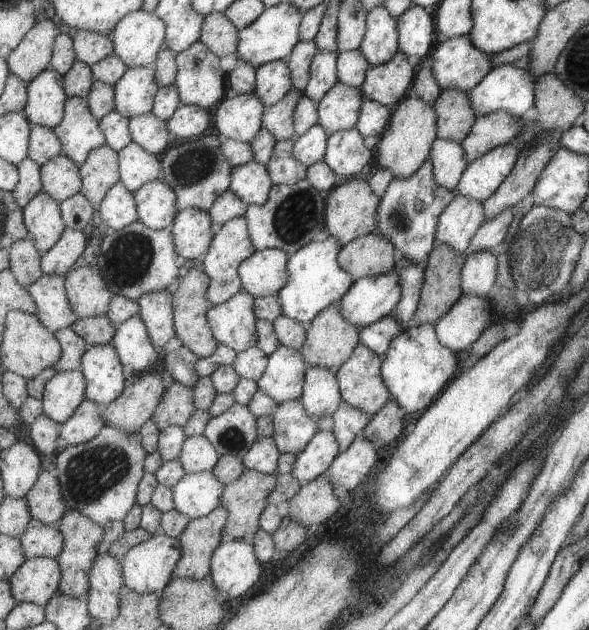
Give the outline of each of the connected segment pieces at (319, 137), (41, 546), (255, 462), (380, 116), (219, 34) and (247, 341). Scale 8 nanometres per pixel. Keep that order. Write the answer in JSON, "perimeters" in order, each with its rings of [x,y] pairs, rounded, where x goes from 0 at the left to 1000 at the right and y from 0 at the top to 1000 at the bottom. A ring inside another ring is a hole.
{"perimeters":[[[[538,195],[521,213],[506,216],[501,225],[501,248],[521,263],[552,254],[560,214],[550,200]]],[[[56,824],[34,854],[46,887],[76,884],[95,887],[107,876],[110,851],[98,835]]],[[[440,692],[430,711],[414,724],[414,733],[423,746],[436,746],[447,752],[469,752],[477,724],[480,721],[470,711],[463,692]]],[[[621,156],[613,168],[611,192],[604,202],[620,216],[626,235],[638,237],[662,194],[664,171]]],[[[384,21],[353,22],[348,27],[341,65],[375,92],[390,86],[402,87],[406,49],[402,41],[385,29]]],[[[413,460],[392,476],[360,486],[353,495],[362,533],[374,546],[396,552],[402,560],[436,549],[436,502],[433,484],[436,471]]]]}

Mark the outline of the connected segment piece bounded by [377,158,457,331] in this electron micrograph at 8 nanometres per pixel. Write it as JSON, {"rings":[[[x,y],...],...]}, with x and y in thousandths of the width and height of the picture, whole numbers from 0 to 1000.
{"rings":[[[732,251],[713,270],[694,283],[667,283],[647,313],[640,349],[645,368],[660,378],[674,397],[677,411],[671,429],[684,448],[684,476],[667,494],[667,502],[677,508],[684,524],[705,516],[705,502],[716,471],[722,430],[728,408],[740,395],[742,357],[750,337],[776,314],[776,303],[762,302],[742,289],[739,263]]]}

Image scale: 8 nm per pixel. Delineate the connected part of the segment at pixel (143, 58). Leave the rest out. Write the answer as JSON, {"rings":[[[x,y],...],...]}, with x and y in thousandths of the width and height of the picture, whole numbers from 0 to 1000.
{"rings":[[[239,14],[217,22],[192,48],[195,87],[217,106],[256,106],[282,70],[285,41],[267,22]]]}

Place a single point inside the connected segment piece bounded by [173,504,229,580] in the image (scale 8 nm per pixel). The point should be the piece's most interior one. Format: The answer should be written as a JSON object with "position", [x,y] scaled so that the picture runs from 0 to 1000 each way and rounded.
{"position":[345,851]}

